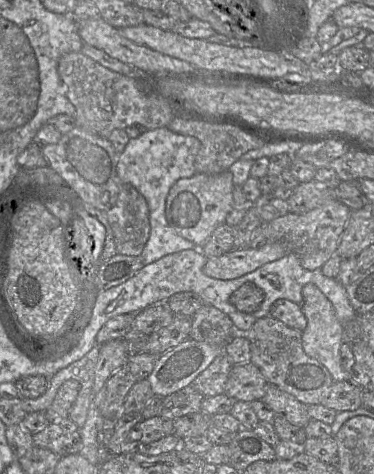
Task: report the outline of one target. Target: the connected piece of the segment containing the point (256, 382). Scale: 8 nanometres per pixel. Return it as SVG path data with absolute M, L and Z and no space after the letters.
M251 362L234 365L225 388L225 394L237 401L262 400L268 382L260 370Z

